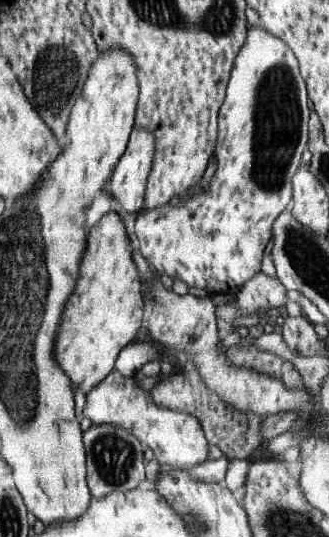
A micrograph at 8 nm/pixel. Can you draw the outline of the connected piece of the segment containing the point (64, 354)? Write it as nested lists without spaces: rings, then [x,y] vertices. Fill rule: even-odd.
[[[111,210],[88,229],[87,249],[84,249],[84,256],[80,261],[79,275],[76,288],[63,310],[64,318],[58,329],[54,352],[60,368],[71,378],[74,393],[87,393],[114,370],[119,352],[133,342],[143,323],[143,285],[133,260],[125,221],[117,212]]]

